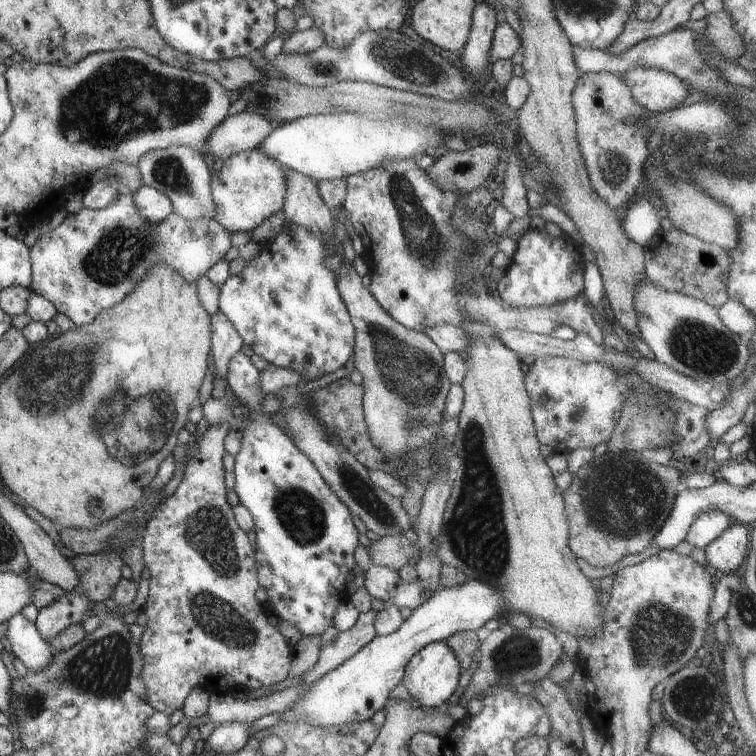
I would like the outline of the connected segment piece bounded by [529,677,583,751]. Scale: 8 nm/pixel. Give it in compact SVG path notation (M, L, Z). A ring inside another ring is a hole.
M544 677L533 683L533 690L529 695L541 704L547 714L551 728L550 735L559 737L563 743L571 744L579 751L583 749L579 717L574 711L571 711L572 716L569 716L569 710L572 710L571 703L564 690L550 678Z

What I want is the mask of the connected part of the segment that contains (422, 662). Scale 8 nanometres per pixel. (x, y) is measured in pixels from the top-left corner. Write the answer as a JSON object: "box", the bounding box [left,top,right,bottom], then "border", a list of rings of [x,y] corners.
{"box":[401,641,461,708],"border":[[[444,641],[426,644],[411,655],[404,666],[401,683],[410,694],[412,700],[421,707],[437,708],[445,706],[447,698],[453,694],[457,686],[457,678],[461,672],[453,651]]]}

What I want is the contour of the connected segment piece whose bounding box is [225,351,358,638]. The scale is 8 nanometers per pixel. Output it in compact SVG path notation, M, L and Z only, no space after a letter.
M237 351L231 355L227 365L226 372L227 385L229 386L232 394L240 399L242 408L242 418L246 420L243 432L241 433L240 449L239 452L234 456L234 465L232 472L234 474L234 488L235 494L237 495L238 502L241 503L251 515L253 521L253 530L255 532L255 553L256 553L256 575L258 580L258 586L261 586L267 594L267 601L271 602L274 616L279 620L286 620L291 626L294 626L299 631L301 637L309 638L321 635L323 630L327 626L332 626L331 618L333 613L340 602L349 596L346 591L345 583L348 581L347 573L353 568L353 550L357 546L357 530L351 520L352 514L347 510L347 507L328 489L327 484L323 480L323 477L319 474L319 471L313 466L313 463L307 458L305 453L302 453L295 445L294 442L289 438L279 427L274 425L273 420L268 416L265 416L263 412L257 410L265 394L260 389L260 371L258 371L253 364L251 364L250 358L247 357L243 352Z

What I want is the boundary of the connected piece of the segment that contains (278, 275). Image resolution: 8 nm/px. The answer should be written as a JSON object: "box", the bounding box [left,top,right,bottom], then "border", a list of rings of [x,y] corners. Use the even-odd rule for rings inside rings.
{"box":[218,223,354,386],"border":[[[289,223],[287,232],[282,230],[272,241],[261,244],[257,258],[245,261],[241,272],[228,275],[219,288],[218,310],[229,319],[242,342],[269,364],[296,370],[310,386],[317,385],[323,374],[343,366],[354,351],[350,316],[337,290],[335,273],[324,264],[324,256],[340,248],[343,236],[348,237],[345,228],[336,223],[327,237]]]}

